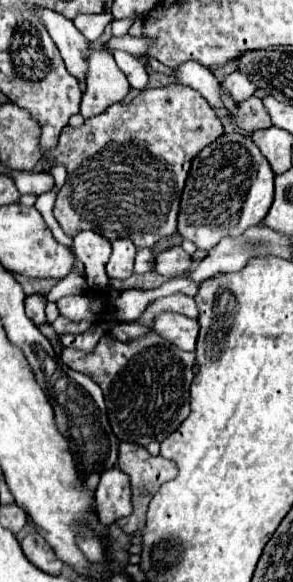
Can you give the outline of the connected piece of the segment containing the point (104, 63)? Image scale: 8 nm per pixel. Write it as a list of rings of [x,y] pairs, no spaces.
[[[94,50],[90,56],[90,68],[80,104],[80,114],[84,118],[98,116],[106,112],[112,104],[122,102],[128,92],[130,84],[126,76],[118,70],[112,54],[106,50]]]

